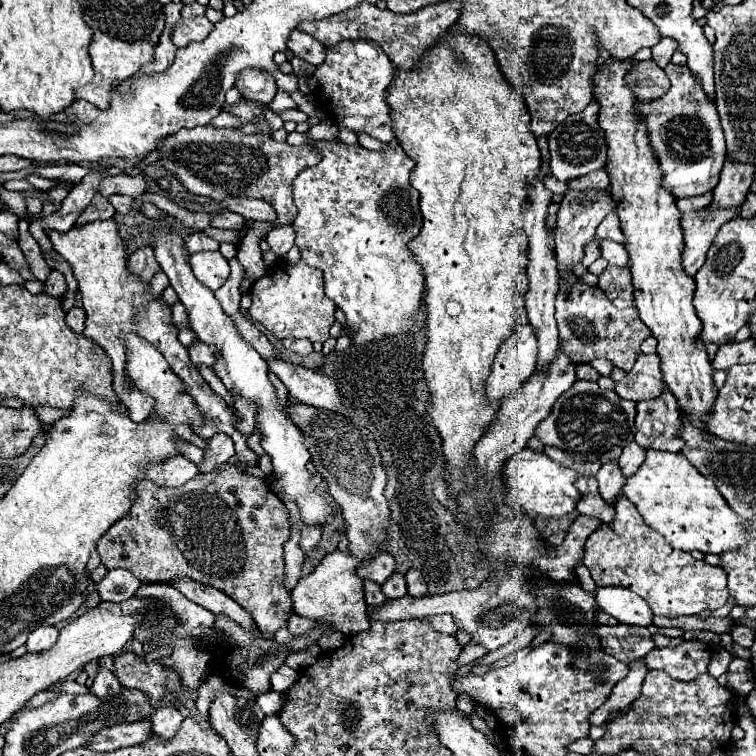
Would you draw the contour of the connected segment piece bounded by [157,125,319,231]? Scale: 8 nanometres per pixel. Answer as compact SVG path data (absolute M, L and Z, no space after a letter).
M211 125L181 129L165 137L165 141L161 139L157 151L161 153L159 163L171 171L193 195L211 197L215 201L231 195L257 197L267 203L277 201L277 205L271 205L277 218L273 226L270 224L268 231L277 226L291 225L295 221L297 211L291 199L293 181L303 169L315 165L319 159L311 149L277 143L269 135L243 135L239 129L219 129Z

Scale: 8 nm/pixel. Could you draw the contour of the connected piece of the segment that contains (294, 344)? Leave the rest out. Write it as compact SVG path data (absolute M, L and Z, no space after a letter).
M285 339L285 341L283 341L283 347L295 351L295 353L299 353L299 355L309 355L309 353L313 353L313 345L311 345L309 339Z

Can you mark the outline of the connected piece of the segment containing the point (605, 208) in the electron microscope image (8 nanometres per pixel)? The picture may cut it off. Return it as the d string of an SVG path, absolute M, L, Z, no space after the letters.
M589 189L589 191L567 191L565 193L565 197L561 201L561 207L559 207L559 213L557 213L557 223L551 229L553 239L555 239L557 271L559 271L559 277L565 283L575 283L577 281L577 275L573 273L573 267L581 263L581 259L585 255L585 243L593 241L599 223L605 219L607 213L615 211L615 205L617 203L603 191Z

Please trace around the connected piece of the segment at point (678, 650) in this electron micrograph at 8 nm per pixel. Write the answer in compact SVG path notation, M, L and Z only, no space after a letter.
M685 641L677 647L663 647L657 653L649 651L645 663L649 669L661 669L673 679L689 681L699 673L707 671L711 659L711 647L699 641Z

